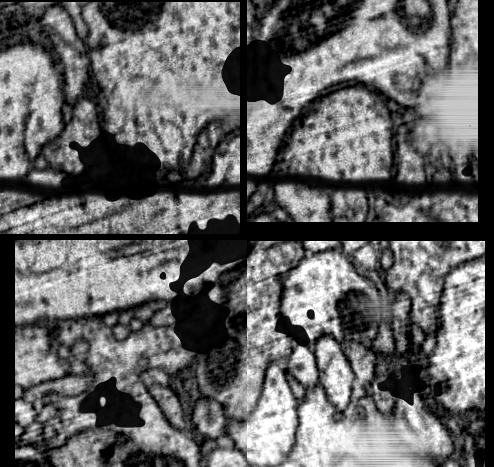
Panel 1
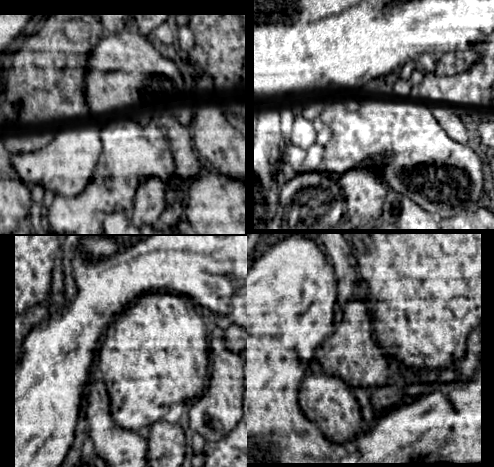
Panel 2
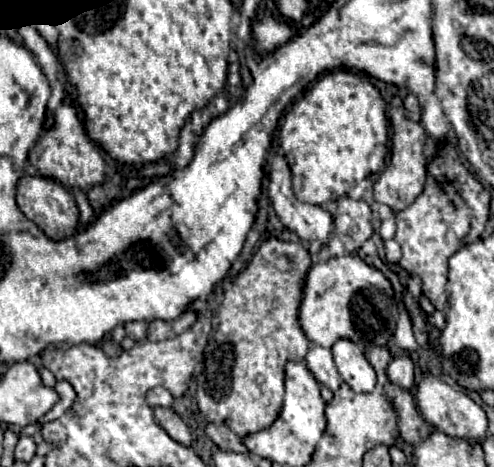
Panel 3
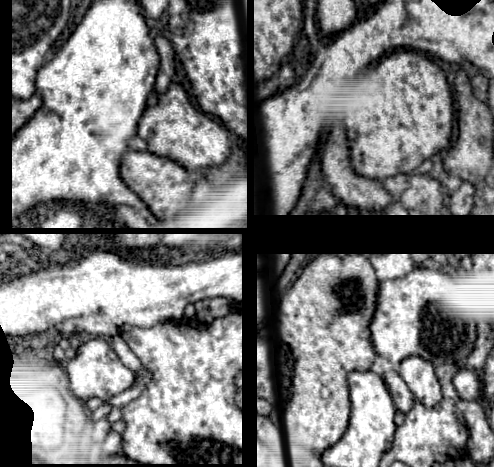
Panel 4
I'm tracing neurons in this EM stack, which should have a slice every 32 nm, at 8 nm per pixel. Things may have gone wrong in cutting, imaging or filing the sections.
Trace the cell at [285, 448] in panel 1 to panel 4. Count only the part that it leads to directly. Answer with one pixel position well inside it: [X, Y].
[373, 427]

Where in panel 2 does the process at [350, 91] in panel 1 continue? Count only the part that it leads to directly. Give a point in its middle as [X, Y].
[158, 357]

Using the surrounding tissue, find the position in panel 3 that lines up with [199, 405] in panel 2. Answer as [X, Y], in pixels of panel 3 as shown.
[383, 179]

